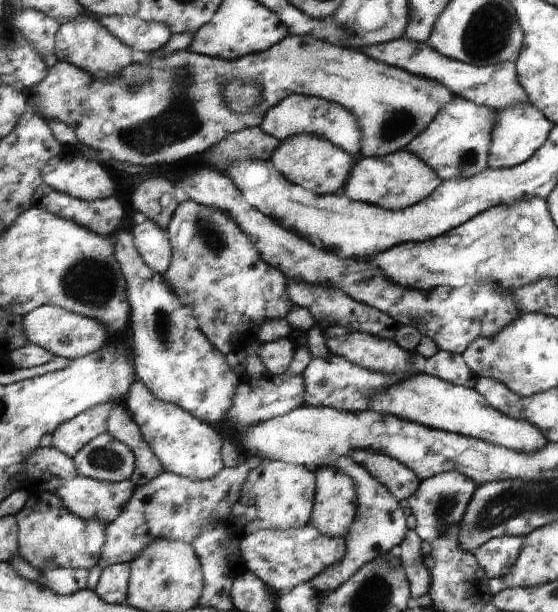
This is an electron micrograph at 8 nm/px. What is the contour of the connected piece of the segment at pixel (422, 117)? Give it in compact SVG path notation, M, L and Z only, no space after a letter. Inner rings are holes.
M288 34L280 43L264 52L242 56L234 60L201 55L190 50L174 52L168 56L150 56L135 53L132 64L122 68L110 80L96 80L91 73L84 72L67 62L56 62L47 71L47 78L38 87L26 89L29 103L27 111L40 114L45 120L60 120L76 133L81 146L94 148L118 162L134 166L152 166L163 163L178 165L188 156L210 150L228 135L246 127L259 127L267 111L291 94L314 96L348 108L358 118L363 129L363 151L361 158L391 155L398 152L427 130L444 104L452 102L456 95L444 84L427 77L414 76L406 70L384 64L353 48L330 44L313 35ZM236 80L250 80L262 86L262 102L250 112L230 110L230 102L224 98L224 88Z

